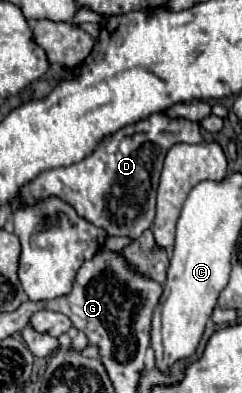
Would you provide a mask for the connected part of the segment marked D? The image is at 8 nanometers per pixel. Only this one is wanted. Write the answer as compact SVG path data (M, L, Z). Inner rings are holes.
M161 112L151 114L149 118L129 124L103 138L93 154L81 162L71 164L69 168L53 168L39 174L19 190L19 202L21 206L31 206L31 202L39 202L39 198L57 196L71 204L81 218L103 228L109 236L127 236L135 240L153 224L155 194L167 150L179 142L201 144L203 136L199 128L199 122L183 118L173 120Z

